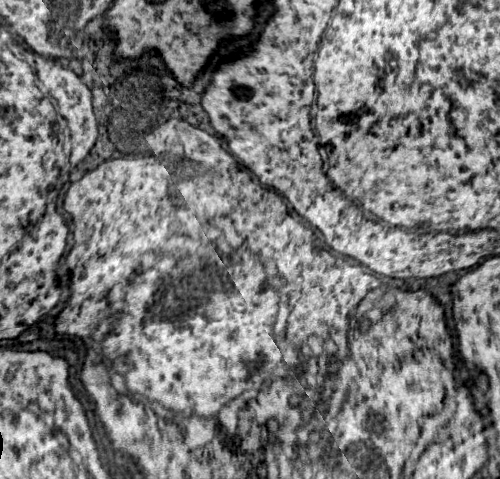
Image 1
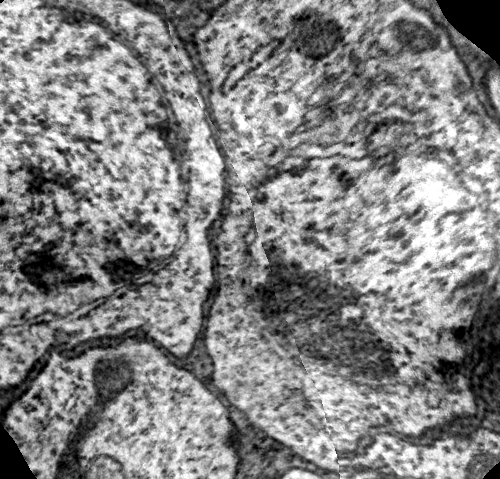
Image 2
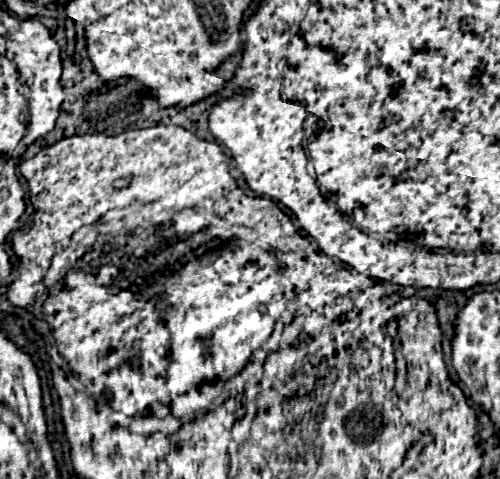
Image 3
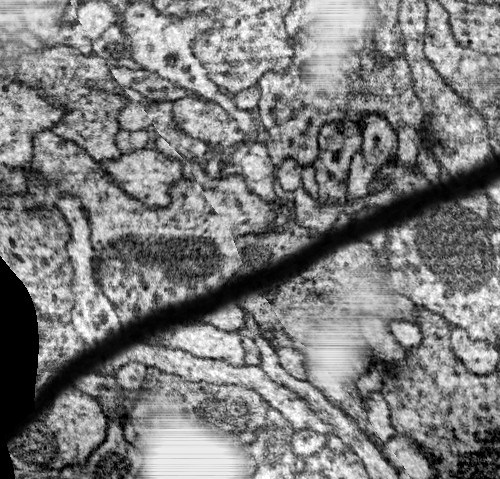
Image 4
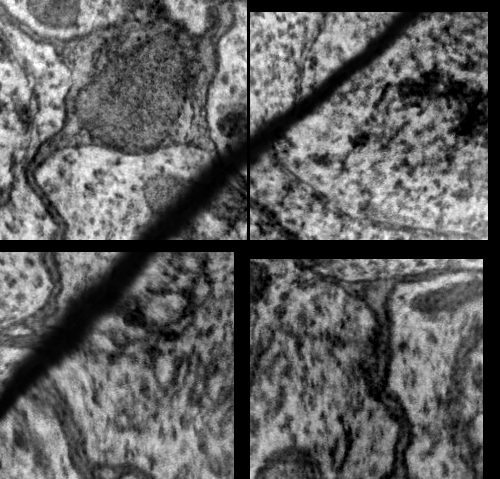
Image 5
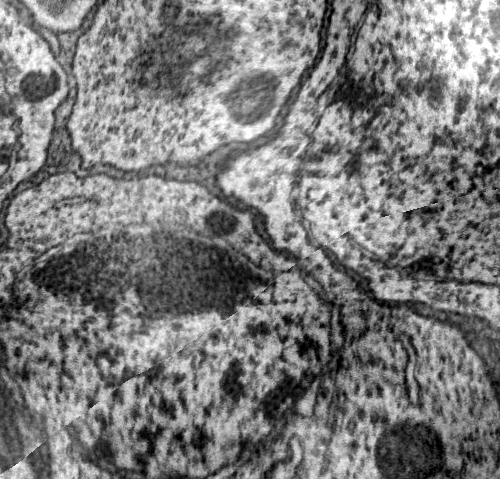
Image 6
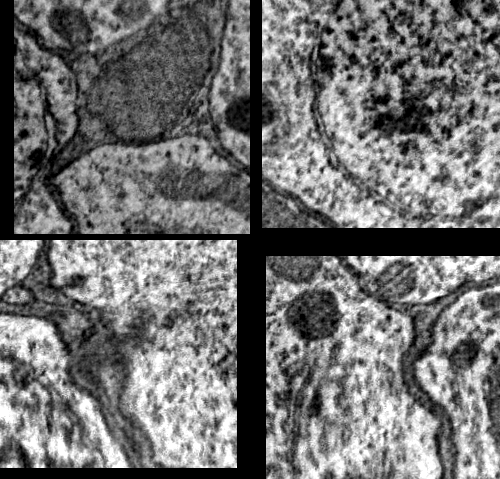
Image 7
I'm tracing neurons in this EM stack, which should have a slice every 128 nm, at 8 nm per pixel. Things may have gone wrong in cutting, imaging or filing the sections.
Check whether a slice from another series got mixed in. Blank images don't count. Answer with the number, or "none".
4

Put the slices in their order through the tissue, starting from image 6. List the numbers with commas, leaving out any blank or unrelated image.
6, 2, 3, 1, 5, 7

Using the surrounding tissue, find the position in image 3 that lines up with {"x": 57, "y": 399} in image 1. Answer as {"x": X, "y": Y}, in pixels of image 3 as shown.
{"x": 28, "y": 370}

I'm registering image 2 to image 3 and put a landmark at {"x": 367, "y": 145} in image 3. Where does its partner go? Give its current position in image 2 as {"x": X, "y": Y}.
{"x": 112, "y": 219}

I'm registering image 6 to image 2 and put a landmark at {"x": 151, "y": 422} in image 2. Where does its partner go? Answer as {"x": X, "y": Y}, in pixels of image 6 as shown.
{"x": 174, "y": 85}

